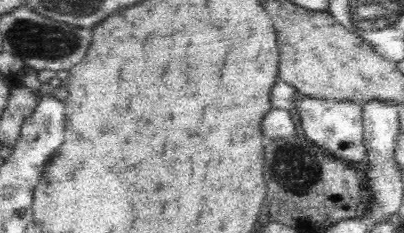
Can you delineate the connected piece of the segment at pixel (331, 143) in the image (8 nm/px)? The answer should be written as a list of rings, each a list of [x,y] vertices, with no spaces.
[[[298,89],[292,100],[294,111],[300,117],[300,127],[305,137],[320,146],[330,156],[347,161],[366,161],[367,147],[364,145],[363,104],[356,100],[337,100],[303,95]]]

